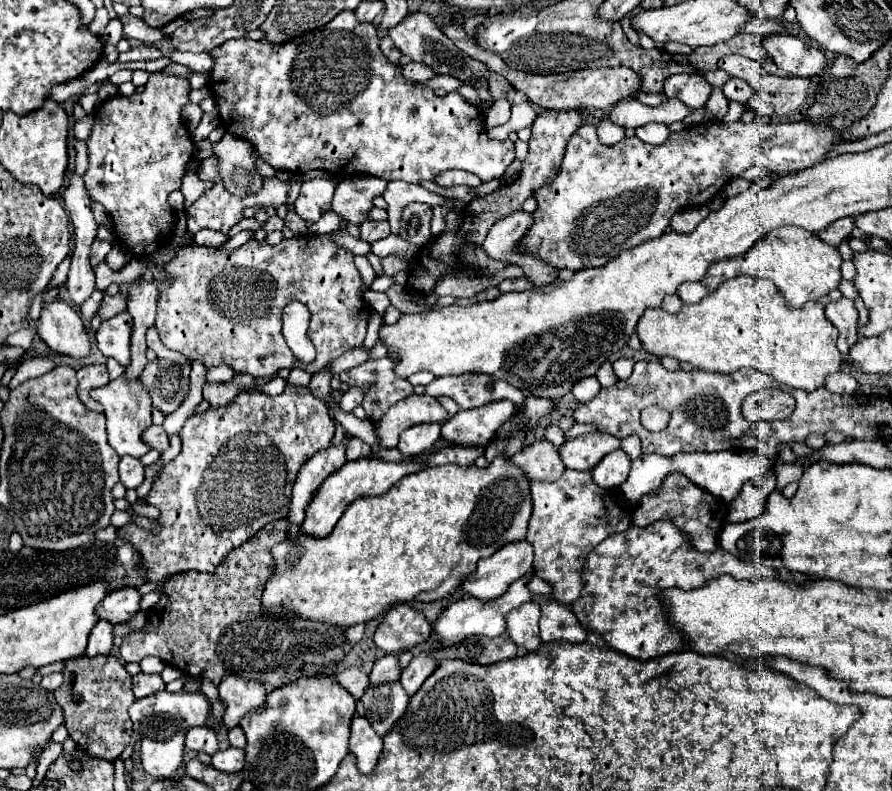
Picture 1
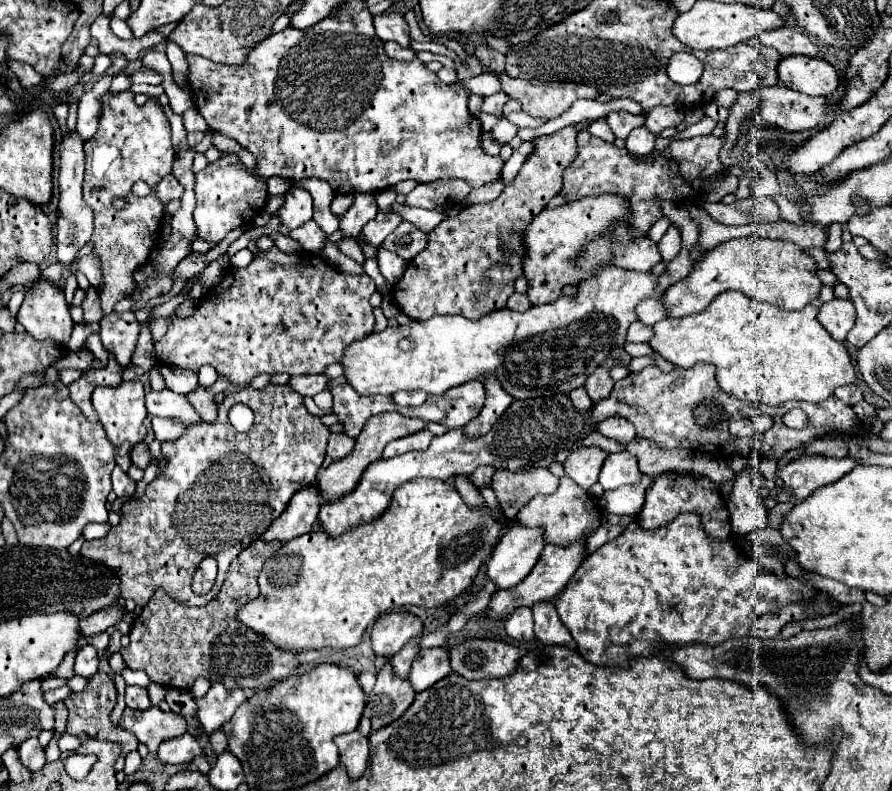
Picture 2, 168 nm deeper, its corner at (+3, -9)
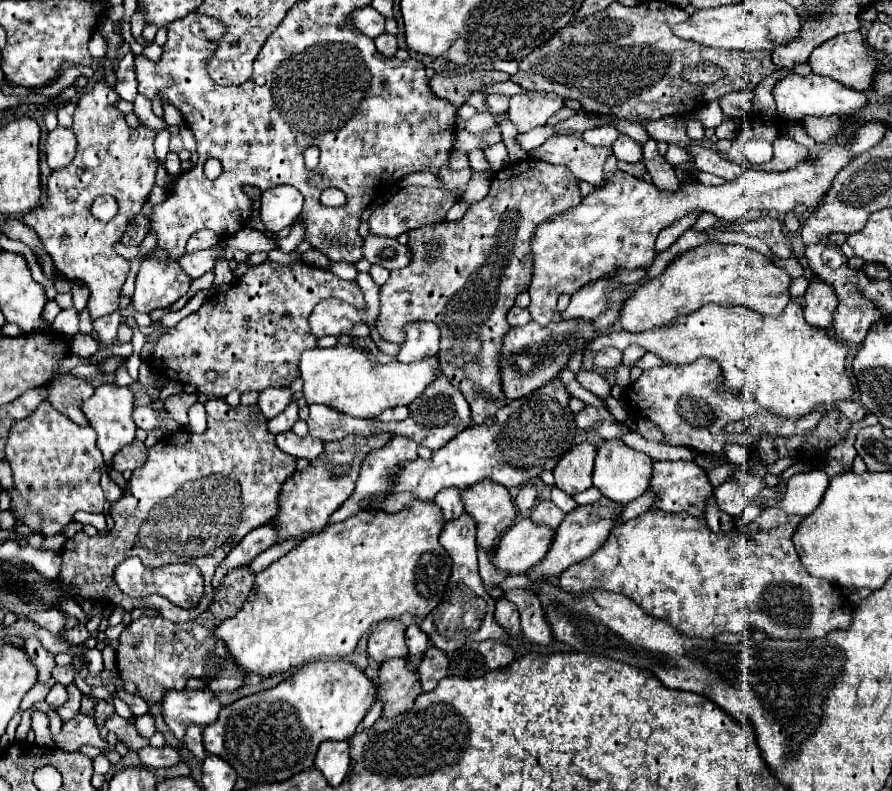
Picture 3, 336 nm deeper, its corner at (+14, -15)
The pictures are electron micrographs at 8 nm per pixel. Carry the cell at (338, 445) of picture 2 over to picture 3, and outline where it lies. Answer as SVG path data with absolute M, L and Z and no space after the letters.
M286 431L286 433L278 433L276 435L276 445L284 451L284 453L288 453L288 455L292 455L292 457L302 457L302 459L316 459L320 453L322 453L322 449L324 449L324 443L320 441L320 439L314 439L314 437L310 437L310 435L306 435L306 437L298 437L298 435L294 435L292 431Z

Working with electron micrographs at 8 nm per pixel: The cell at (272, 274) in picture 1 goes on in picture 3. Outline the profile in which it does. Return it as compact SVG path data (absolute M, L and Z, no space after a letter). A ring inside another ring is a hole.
M264 261L262 265L248 269L226 293L212 295L196 313L184 317L176 327L162 335L150 359L150 367L154 373L158 371L158 375L168 377L172 381L194 383L200 393L218 399L224 399L232 389L238 389L240 393L260 393L266 387L288 387L294 379L298 379L298 353L316 347L316 337L312 337L308 329L308 315L312 313L318 301L328 297L338 297L354 305L356 309L366 309L362 291L356 281L344 281L326 269L310 267L302 261L296 261L292 265ZM210 369L218 375L214 383L204 379L204 373Z

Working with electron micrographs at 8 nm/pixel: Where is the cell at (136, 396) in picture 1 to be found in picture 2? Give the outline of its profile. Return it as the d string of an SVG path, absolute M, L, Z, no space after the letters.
M123 381L121 385L117 387L97 387L93 391L93 397L91 397L91 403L99 415L99 421L103 423L105 431L107 431L107 439L111 441L111 445L117 447L117 465L127 471L133 463L129 459L129 453L131 449L141 443L147 435L147 429L143 425L145 417L147 417L147 407L145 407L145 391L143 391L143 385L139 381Z

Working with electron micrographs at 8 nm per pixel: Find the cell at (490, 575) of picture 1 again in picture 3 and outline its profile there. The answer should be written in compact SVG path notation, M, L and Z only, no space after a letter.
M528 517L514 523L500 539L492 563L512 575L526 573L536 565L552 545L552 527L532 523Z

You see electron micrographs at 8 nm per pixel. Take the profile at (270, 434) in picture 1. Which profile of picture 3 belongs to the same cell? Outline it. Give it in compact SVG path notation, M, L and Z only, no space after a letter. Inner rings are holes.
M210 399L204 403L208 413L208 429L202 435L194 435L190 431L174 431L164 435L156 445L150 447L150 455L144 467L132 471L130 481L126 483L124 495L112 503L112 519L114 527L108 537L88 537L84 531L78 531L70 537L62 547L62 573L60 579L64 583L64 593L78 595L82 599L92 599L100 603L120 605L126 611L136 607L156 607L164 619L174 623L196 619L208 605L212 603L214 589L210 585L214 569L224 559L226 551L242 539L242 535L250 533L252 529L270 523L278 511L278 495L282 483L296 473L296 457L286 455L274 443L274 435L268 433L268 421L260 413L260 409L238 405L230 407L224 399ZM128 557L140 557L146 567L152 565L168 565L168 563L192 563L204 575L204 595L200 603L192 609L180 609L164 597L148 595L144 599L132 599L124 595L114 583L114 569Z

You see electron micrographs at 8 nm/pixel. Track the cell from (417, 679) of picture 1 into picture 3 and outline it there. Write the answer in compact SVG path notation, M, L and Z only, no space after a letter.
M430 647L418 667L418 675L422 681L422 689L424 691L432 691L436 689L438 681L444 679L448 675L448 655L444 651L440 651L438 647Z

